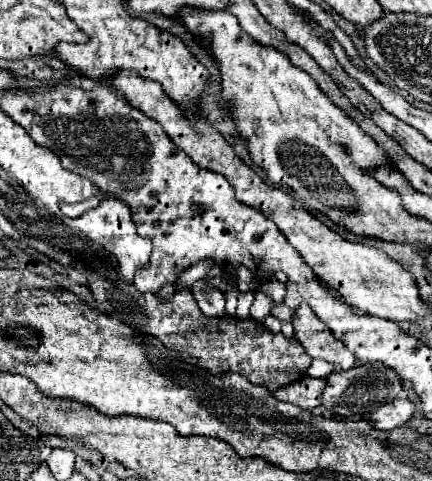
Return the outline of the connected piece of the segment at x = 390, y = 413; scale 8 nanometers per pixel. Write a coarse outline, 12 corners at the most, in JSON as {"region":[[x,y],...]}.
{"region":[[394,400],[368,416],[376,430],[404,426],[414,412],[410,400]]}

